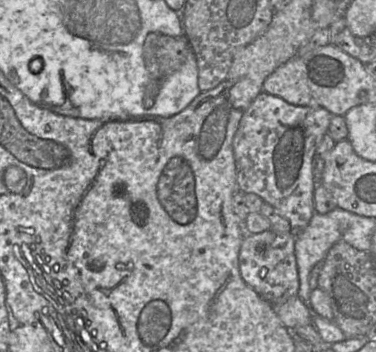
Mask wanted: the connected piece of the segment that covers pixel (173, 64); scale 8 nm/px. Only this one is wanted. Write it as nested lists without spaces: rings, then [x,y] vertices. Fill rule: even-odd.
[[[150,33],[143,45],[143,55],[149,75],[154,81],[149,86],[150,105],[152,106],[157,95],[159,83],[166,77],[174,73],[187,59],[189,54],[193,54],[190,44],[184,34],[177,37],[166,36],[159,33]]]

